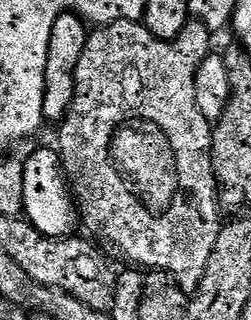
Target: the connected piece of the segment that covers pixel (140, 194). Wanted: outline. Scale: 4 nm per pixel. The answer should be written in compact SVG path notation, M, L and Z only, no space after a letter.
M197 18L191 19L190 23L184 26L184 30L175 40L161 40L160 38L156 38L156 34L152 34L146 29L145 23L137 20L117 20L114 24L95 27L86 37L84 54L80 54L80 66L76 66L76 98L72 98L72 106L68 110L65 120L61 121L59 128L62 129L58 132L58 142L56 142L56 148L58 152L61 153L66 177L69 180L70 187L73 189L73 197L77 203L77 207L80 209L81 215L84 217L85 226L87 224L87 226L95 232L95 234L93 233L95 237L103 236L108 243L115 244L115 246L131 260L131 262L129 262L131 265L141 266L146 270L161 270L163 272L172 273L173 276L178 279L178 285L180 285L187 294L197 292L200 278L204 278L204 266L208 266L208 258L212 258L212 250L216 246L216 238L220 234L224 223L223 217L220 215L220 205L218 203L218 183L216 182L214 167L212 166L212 138L214 137L214 130L212 122L208 118L204 118L204 114L200 114L200 106L196 106L196 70L200 70L200 62L204 62L204 58L208 58L212 55L210 36L212 36L211 28Z

